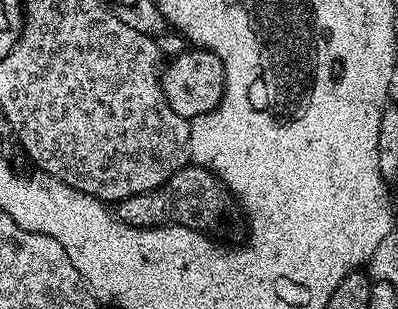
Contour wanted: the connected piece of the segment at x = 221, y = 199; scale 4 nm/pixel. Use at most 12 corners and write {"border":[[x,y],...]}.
{"border":[[186,166],[116,201],[128,228],[213,234],[235,197],[210,168]]}

